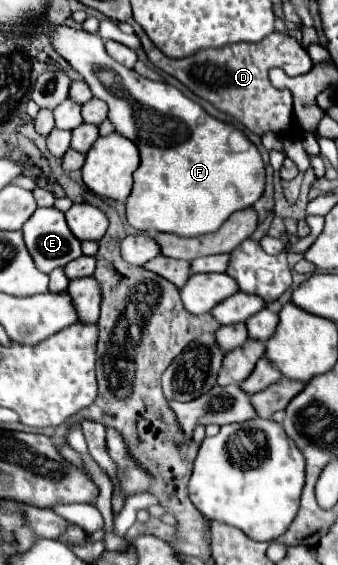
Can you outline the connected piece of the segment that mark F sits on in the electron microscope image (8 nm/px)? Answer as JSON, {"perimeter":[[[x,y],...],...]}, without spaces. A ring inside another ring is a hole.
{"perimeter":[[[49,24],[45,36],[57,54],[87,80],[93,96],[109,104],[115,132],[131,138],[141,152],[141,164],[133,174],[135,184],[127,198],[127,222],[133,228],[141,232],[181,228],[173,234],[201,236],[219,230],[233,212],[253,206],[263,196],[265,164],[261,154],[253,144],[245,152],[235,152],[229,144],[231,124],[209,116],[175,86],[147,80],[109,58],[97,34]]]}

